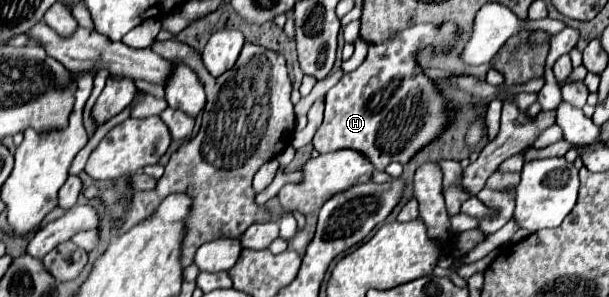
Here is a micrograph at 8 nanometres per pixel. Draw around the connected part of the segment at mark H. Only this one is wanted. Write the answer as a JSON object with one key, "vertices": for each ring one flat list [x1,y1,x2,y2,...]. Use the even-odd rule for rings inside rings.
{"vertices":[[421,23,407,27,395,35,391,35,383,43,369,45,365,61,349,75,343,75,341,81,327,93,327,105,325,105,325,119,319,127,319,133,313,137,313,147,319,153,331,153,339,149,355,149,361,155,365,155,377,169,385,169,391,161,407,163,413,155,417,155,425,145,435,141,449,125,449,99,441,97,441,91,423,73,423,67,417,61,417,55,423,49,431,49,433,53,449,53,453,43,457,41,459,27,455,23]]}

